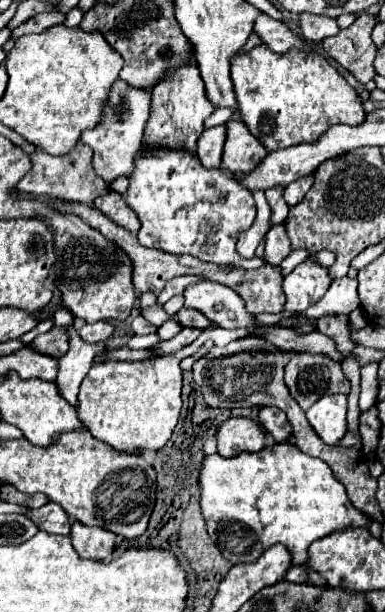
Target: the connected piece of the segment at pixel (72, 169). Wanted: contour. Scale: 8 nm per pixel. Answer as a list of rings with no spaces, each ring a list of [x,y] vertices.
[[[82,141],[76,143],[76,147],[60,157],[52,157],[42,149],[36,149],[36,153],[30,157],[32,159],[32,171],[22,177],[18,183],[18,191],[30,193],[30,195],[44,195],[54,201],[64,201],[64,203],[84,203],[88,207],[94,205],[94,199],[100,195],[106,195],[110,191],[110,185],[102,181],[92,169],[92,149],[84,145]]]

